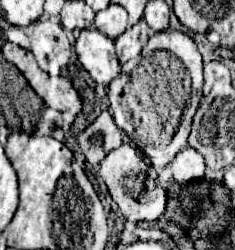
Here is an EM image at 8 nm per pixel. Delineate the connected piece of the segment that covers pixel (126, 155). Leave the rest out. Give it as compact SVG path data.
M121 144L101 160L99 174L105 180L111 198L119 204L119 210L125 212L125 216L143 190L147 168L149 166L143 156L131 144Z

